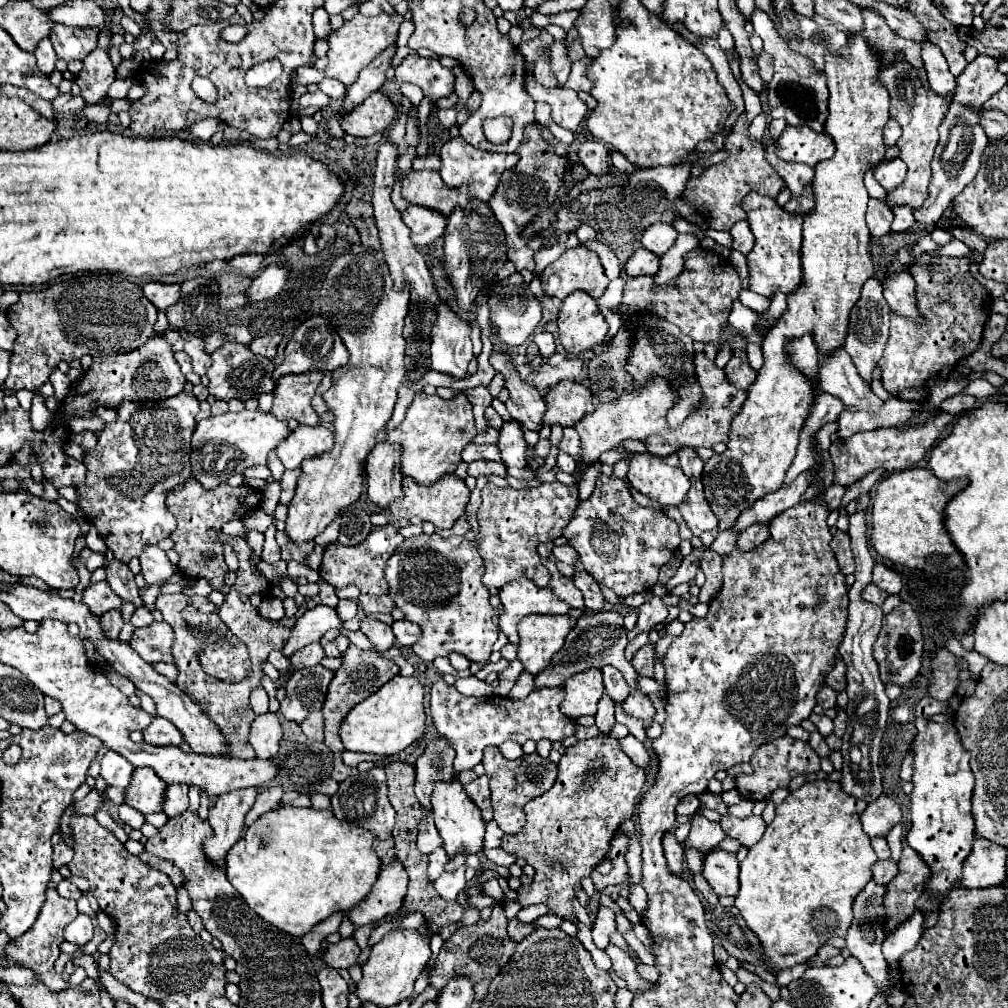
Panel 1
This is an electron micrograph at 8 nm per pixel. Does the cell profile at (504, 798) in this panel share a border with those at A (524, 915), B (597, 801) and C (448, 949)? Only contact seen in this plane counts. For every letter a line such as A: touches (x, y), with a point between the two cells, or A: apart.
A: apart
B: touches (530, 800)
C: apart

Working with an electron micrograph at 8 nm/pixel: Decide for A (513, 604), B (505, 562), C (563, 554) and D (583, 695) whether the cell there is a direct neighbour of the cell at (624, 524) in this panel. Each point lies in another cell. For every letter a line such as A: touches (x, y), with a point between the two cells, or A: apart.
A: apart
B: touches (570, 519)
C: touches (574, 550)
D: apart

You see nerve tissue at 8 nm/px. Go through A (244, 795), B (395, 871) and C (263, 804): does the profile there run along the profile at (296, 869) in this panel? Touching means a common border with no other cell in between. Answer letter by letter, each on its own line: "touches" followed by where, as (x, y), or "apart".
A: touches (232, 846)
B: touches (368, 893)
C: touches (259, 816)

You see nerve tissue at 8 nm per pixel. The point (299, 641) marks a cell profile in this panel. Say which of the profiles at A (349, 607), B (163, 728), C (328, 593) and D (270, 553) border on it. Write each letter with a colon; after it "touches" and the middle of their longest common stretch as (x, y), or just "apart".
A: touches (338, 615)
B: apart
C: touches (327, 605)
D: apart

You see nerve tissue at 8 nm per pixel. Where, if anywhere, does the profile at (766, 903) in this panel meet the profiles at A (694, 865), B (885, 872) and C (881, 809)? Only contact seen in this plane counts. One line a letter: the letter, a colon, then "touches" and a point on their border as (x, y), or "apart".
A: apart
B: touches (871, 870)
C: touches (861, 823)

